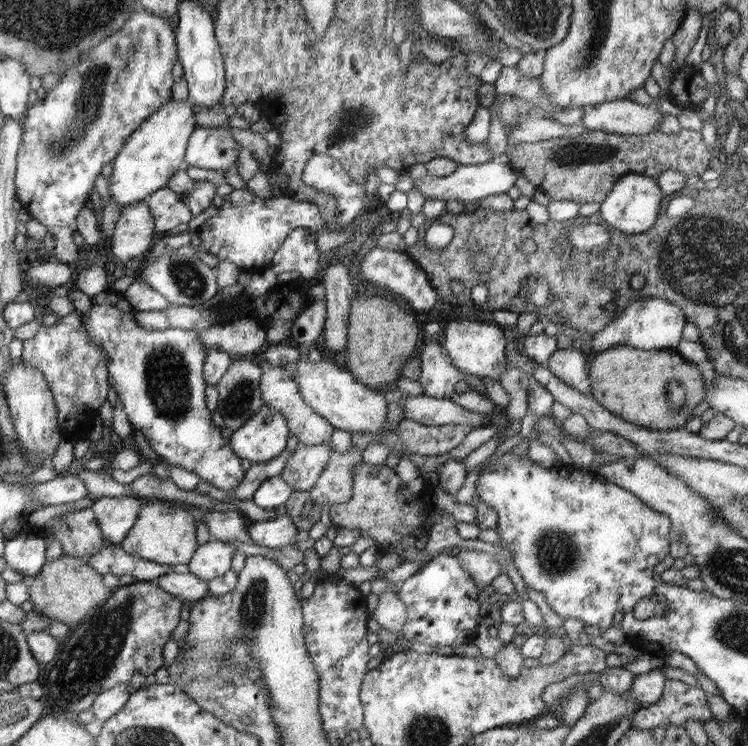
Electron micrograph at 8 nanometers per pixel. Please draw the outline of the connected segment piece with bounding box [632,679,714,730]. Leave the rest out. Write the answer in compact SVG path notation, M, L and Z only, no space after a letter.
M666 679L663 698L656 704L647 705L640 709L632 720L632 729L651 730L671 725L680 727L684 726L690 718L704 724L713 717L710 707L708 707L706 691L700 686L691 687L680 680Z

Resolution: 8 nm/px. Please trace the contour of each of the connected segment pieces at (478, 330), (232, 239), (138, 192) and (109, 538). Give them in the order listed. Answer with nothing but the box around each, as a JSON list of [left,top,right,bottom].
[[443,320,509,381],[197,189,328,270],[108,99,195,208],[92,497,144,544]]

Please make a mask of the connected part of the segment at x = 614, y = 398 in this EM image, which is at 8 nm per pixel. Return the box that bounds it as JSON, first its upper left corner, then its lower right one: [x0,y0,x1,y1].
[588,346,707,430]

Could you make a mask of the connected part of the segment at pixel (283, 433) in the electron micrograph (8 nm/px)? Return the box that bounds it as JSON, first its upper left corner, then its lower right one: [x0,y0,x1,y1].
[230,403,289,463]

